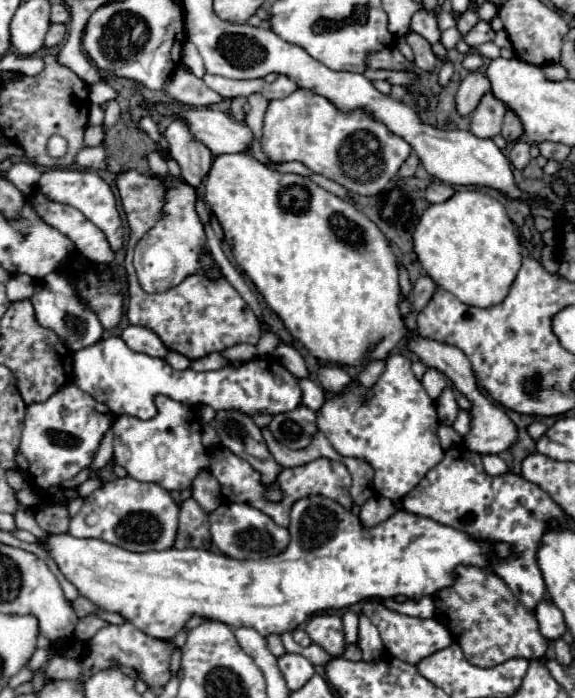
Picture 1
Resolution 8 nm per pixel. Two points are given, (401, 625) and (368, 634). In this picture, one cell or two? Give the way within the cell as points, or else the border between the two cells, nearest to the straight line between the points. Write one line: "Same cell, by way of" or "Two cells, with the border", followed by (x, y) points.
Two cells, with the border (360, 611), (365, 616), (368, 616), (369, 620), (371, 620), (371, 622), (379, 629), (381, 640), (384, 644), (385, 656)

